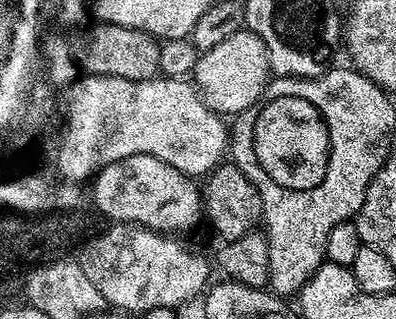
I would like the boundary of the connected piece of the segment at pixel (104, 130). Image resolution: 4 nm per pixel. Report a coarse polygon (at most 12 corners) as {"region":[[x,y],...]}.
{"region":[[83,74],[53,149],[68,185],[137,154],[203,178],[228,121],[190,79]]}

